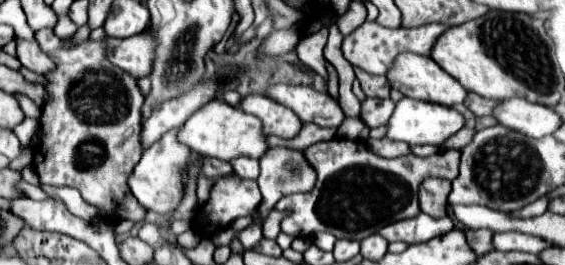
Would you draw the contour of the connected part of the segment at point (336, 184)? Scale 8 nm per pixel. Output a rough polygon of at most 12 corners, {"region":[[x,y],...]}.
{"region":[[335,137],[303,153],[317,173],[287,195],[281,231],[361,241],[421,213],[459,151],[385,159]]}

